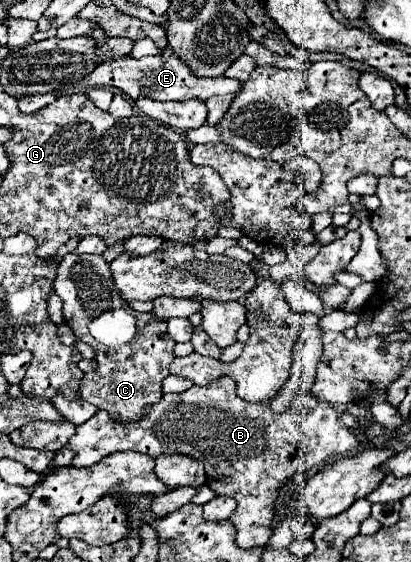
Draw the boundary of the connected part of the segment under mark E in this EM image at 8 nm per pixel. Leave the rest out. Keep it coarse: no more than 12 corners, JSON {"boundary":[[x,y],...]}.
{"boundary":[[177,55],[123,57],[81,87],[129,99],[209,99],[239,93],[227,77],[195,77]]}

